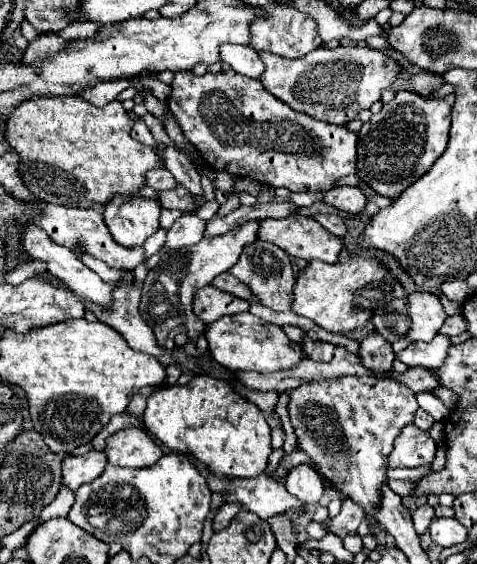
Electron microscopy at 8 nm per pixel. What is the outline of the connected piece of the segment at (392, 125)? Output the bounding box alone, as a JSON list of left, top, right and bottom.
[357,93,453,199]

